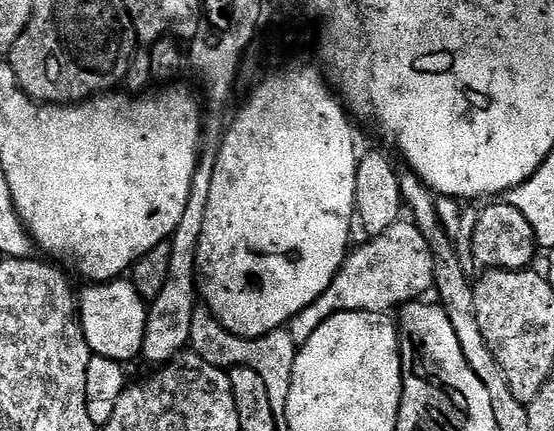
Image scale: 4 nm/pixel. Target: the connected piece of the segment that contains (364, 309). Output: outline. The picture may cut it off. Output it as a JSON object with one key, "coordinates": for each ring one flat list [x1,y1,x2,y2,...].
{"coordinates":[[402,219,394,223,383,235,368,238,361,245,346,256,341,270,331,279,331,287,311,303,299,315,295,315,287,328,289,334,298,343,303,343,331,319,336,313,384,313,389,309,407,305,411,301,424,298,425,292,433,289,433,257,429,254,429,245,421,230,412,220]]}

